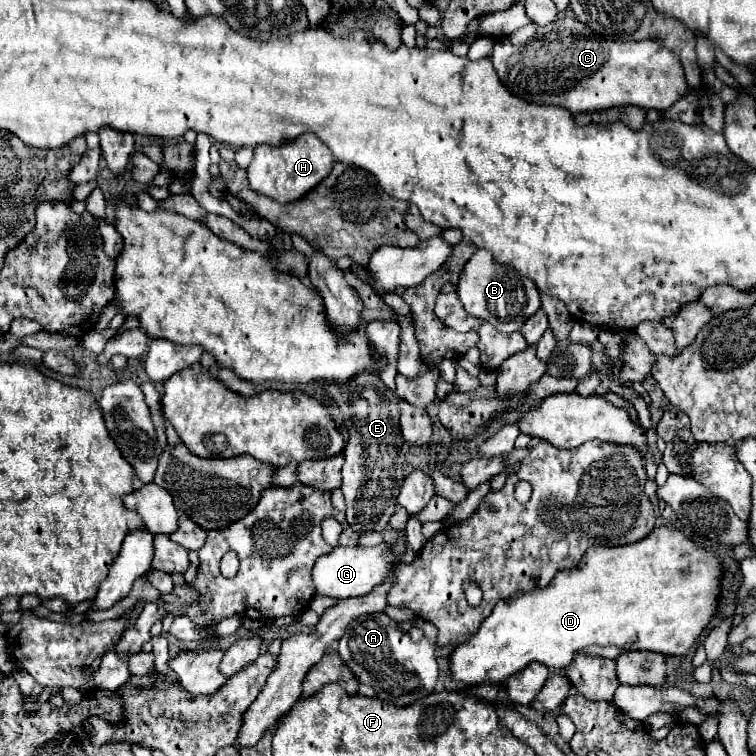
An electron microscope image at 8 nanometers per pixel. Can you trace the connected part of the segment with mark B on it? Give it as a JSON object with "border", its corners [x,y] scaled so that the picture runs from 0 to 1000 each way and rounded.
{"border":[[[630,331],[616,347],[614,357],[608,360],[603,389],[622,418],[648,426],[667,442],[688,437],[688,431],[714,407],[714,386],[709,384],[709,376],[688,365],[683,357],[653,347],[646,331]]]}

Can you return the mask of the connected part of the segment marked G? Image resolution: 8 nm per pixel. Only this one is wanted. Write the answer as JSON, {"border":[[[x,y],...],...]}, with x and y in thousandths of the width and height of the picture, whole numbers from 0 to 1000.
{"border":[[[505,717],[495,725],[444,722],[437,733],[423,735],[418,741],[418,749],[413,754],[413,767],[415,767],[421,786],[452,794],[452,791],[481,788],[481,786],[492,783],[495,775],[505,772],[513,765],[516,751],[521,754],[521,749],[524,749],[524,735],[519,733],[519,722],[513,717]]]}

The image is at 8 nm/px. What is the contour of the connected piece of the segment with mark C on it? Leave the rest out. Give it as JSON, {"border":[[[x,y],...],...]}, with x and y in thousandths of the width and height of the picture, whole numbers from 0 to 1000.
{"border":[[[741,19],[735,29],[712,37],[709,45],[693,58],[675,58],[675,53],[659,53],[653,58],[651,82],[656,87],[659,103],[664,111],[690,132],[706,138],[735,138],[751,143],[757,151],[802,146],[812,140],[847,140],[865,143],[870,148],[884,146],[892,135],[910,124],[910,108],[905,90],[897,74],[892,74],[873,53],[849,53],[849,56],[812,56],[796,48],[778,42],[778,34],[765,29],[759,21]]]}

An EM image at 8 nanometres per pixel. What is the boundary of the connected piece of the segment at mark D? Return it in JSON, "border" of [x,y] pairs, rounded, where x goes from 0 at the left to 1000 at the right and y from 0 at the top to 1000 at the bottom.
{"border":[[[870,696],[857,712],[828,722],[783,722],[770,735],[765,751],[738,757],[722,778],[661,794],[638,823],[632,839],[606,854],[595,868],[598,894],[619,907],[635,902],[656,905],[693,886],[701,876],[717,876],[725,884],[749,884],[765,862],[802,870],[815,870],[831,860],[905,868],[950,810],[955,757],[955,741],[942,728],[923,722],[892,696]]]}

